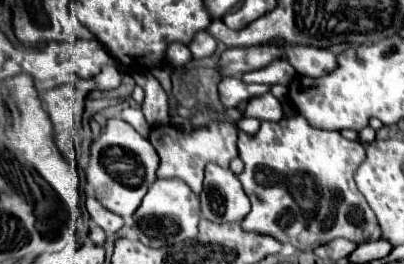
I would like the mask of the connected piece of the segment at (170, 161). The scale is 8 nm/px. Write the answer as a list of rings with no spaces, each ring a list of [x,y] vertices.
[[[215,118],[207,128],[197,128],[195,132],[181,132],[173,126],[151,128],[149,140],[161,158],[159,178],[181,178],[189,184],[191,190],[195,190],[195,194],[201,192],[205,164],[213,162],[221,168],[229,168],[229,162],[237,156],[237,148],[235,148],[237,126],[219,118]]]

